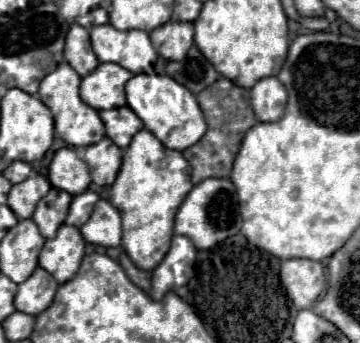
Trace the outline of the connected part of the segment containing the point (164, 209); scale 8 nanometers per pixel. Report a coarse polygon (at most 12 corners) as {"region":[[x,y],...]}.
{"region":[[148,130],[110,188],[122,248],[154,270],[190,188],[182,152]]}

